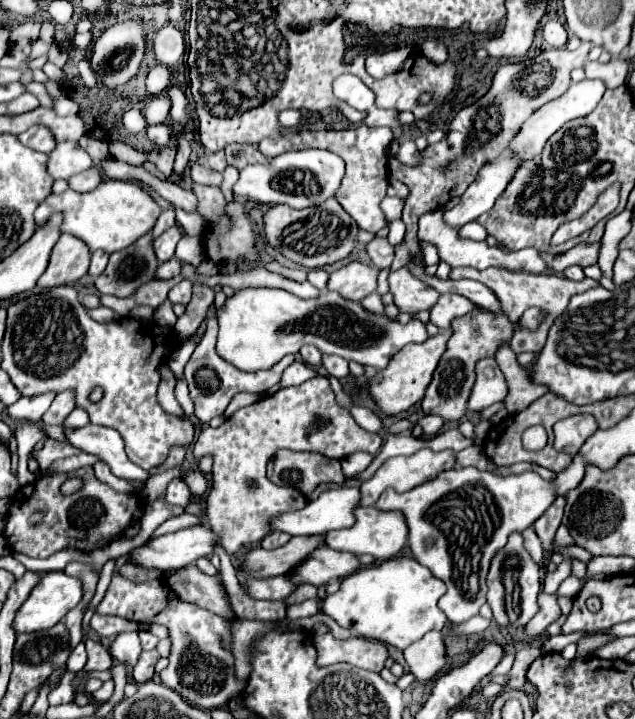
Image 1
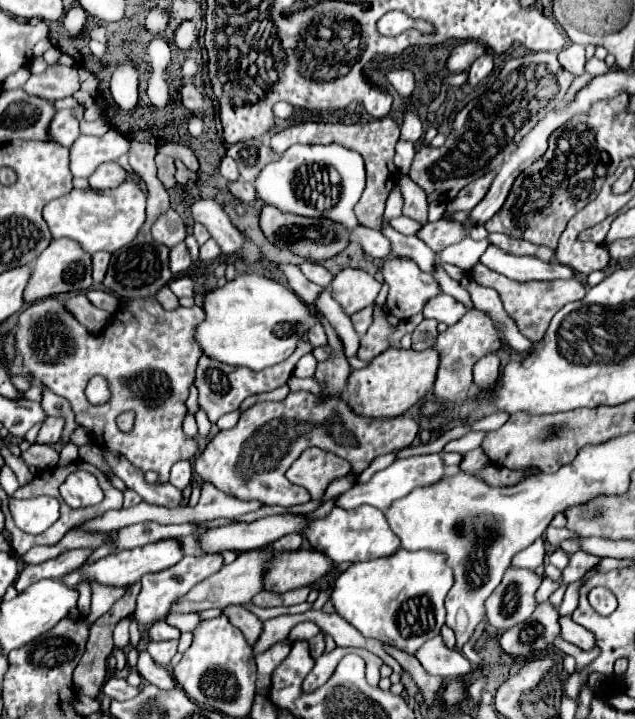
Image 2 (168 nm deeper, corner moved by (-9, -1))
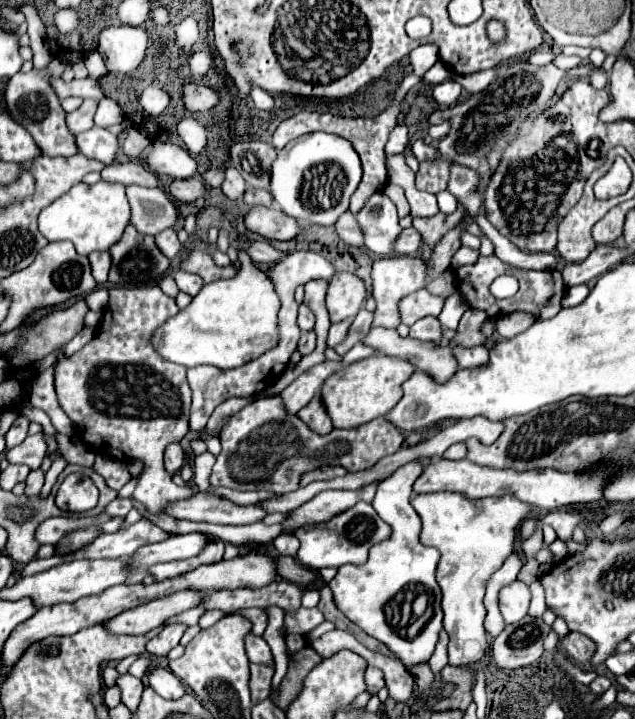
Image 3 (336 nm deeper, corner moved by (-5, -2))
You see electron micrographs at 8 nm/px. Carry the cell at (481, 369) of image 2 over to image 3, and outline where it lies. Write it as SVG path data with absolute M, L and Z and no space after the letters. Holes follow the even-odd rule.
M475 347L475 349L455 349L457 363L461 369L475 369L477 365L489 363L489 349L487 347Z

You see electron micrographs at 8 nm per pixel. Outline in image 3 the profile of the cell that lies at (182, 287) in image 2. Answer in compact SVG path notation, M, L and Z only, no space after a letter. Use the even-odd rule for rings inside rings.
M175 271L173 279L177 281L179 291L183 291L183 293L187 293L191 297L195 293L199 293L199 289L203 287L203 279L199 275L193 275L193 273L187 273L187 271Z

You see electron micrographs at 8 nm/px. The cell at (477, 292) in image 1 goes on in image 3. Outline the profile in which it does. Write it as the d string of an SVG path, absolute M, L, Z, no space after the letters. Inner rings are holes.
M375 193L369 197L367 205L355 217L365 235L365 249L383 257L393 255L393 241L397 241L397 233L401 233L397 207L385 193Z

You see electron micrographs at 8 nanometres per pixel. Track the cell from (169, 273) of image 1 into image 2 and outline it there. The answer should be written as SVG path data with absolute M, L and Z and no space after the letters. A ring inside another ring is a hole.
M179 242L177 246L171 248L171 272L173 274L181 274L191 266L191 256L189 256L189 248L185 246L185 242Z

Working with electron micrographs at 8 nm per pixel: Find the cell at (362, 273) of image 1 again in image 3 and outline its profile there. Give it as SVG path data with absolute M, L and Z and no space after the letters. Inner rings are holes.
M335 273L329 281L327 291L327 309L331 315L331 321L343 321L353 319L357 311L361 309L361 303L367 297L365 283L353 275L353 273Z

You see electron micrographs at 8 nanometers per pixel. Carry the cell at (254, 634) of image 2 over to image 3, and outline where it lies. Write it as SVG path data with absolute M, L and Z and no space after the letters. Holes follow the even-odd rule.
M253 633L245 635L245 651L251 663L271 663L273 661L269 645L263 641L263 637L257 637Z

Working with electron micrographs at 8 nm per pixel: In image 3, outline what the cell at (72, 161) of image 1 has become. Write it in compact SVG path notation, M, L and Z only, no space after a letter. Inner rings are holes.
M93 127L85 133L79 133L75 137L75 141L77 141L77 153L81 153L89 159L97 159L103 165L113 163L115 153L119 149L117 137L101 127Z

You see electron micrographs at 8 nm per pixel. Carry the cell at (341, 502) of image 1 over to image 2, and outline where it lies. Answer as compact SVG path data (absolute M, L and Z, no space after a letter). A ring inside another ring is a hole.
M293 512L267 516L255 522L235 522L229 526L207 530L205 534L197 536L197 542L203 552L217 554L223 550L235 550L235 552L247 552L247 550L259 550L281 536L289 532L301 532L305 528L307 518L297 516Z

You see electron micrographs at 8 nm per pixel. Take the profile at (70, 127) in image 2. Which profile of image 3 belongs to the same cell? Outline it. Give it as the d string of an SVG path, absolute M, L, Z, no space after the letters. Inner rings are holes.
M85 99L83 105L81 105L77 111L67 113L69 131L71 131L73 135L77 135L77 133L81 133L81 131L91 129L91 127L93 127L95 109L97 109L97 101L95 101L95 99Z

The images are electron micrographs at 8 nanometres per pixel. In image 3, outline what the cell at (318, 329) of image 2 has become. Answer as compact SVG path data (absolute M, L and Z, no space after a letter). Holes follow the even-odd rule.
M299 305L299 319L297 319L297 323L299 323L301 331L305 331L305 333L313 331L313 327L315 327L315 317L305 305Z

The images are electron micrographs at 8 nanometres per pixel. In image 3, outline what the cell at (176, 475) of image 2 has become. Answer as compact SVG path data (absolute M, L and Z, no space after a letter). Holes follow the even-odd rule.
M173 443L165 449L165 469L169 475L179 473L179 469L185 465L185 453L179 443Z

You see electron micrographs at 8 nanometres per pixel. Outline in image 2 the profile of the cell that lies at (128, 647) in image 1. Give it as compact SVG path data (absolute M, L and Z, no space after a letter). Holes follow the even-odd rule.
M141 652L139 654L139 662L137 662L137 672L149 682L149 684L155 684L163 690L171 690L177 686L171 670L159 666L153 662L153 658L147 654L147 652Z

